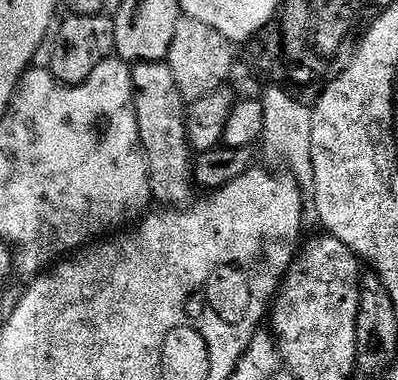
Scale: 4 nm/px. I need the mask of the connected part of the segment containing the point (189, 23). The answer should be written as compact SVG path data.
M184 17L178 23L178 31L174 31L174 43L170 43L166 63L174 71L174 79L178 83L178 91L185 102L191 103L202 99L202 95L210 95L210 91L225 88L228 76L233 76L234 66L238 59L232 54L233 42L229 41L214 27L195 21L192 17Z

